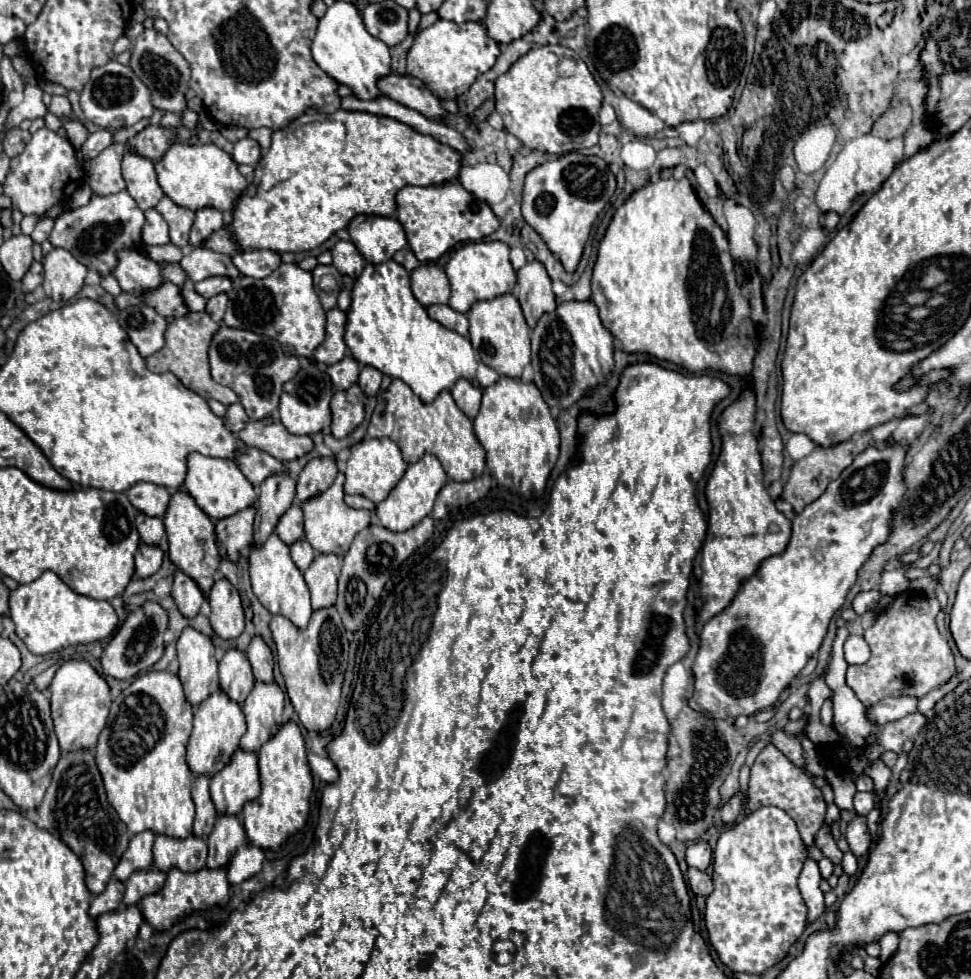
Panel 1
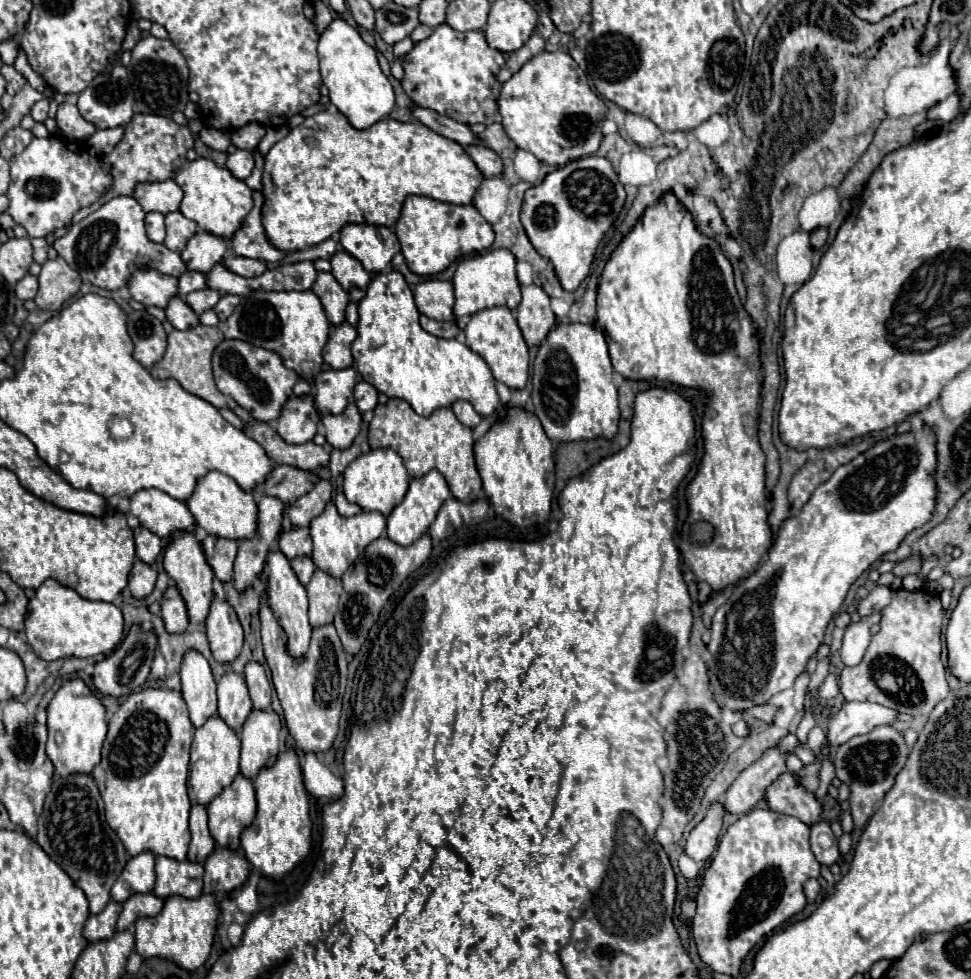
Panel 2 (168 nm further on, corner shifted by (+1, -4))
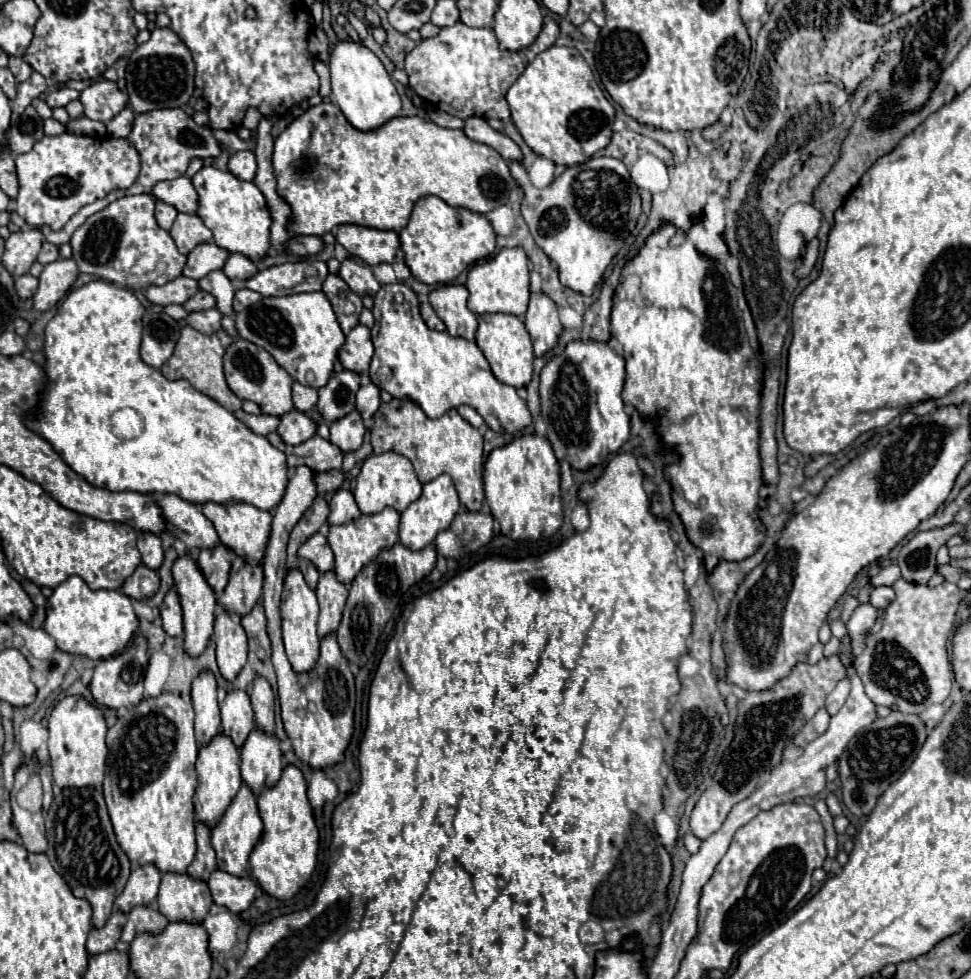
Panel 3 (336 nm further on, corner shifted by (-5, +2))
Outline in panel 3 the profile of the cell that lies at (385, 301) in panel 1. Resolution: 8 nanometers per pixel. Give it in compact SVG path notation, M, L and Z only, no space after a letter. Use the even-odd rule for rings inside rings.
M404 284L384 286L374 298L372 314L374 314L374 320L376 320L374 328L372 328L374 356L372 356L368 374L370 374L370 380L376 386L380 386L380 390L384 388L394 398L416 402L428 418L440 418L450 408L458 408L460 404L468 404L468 406L478 410L478 414L484 418L484 422L494 432L514 434L514 432L518 432L518 430L522 430L524 426L530 424L532 416L526 408L526 402L516 394L516 388L500 382L492 374L486 356L482 354L482 350L478 348L478 344L474 340L466 340L466 338L460 338L460 336L450 336L448 332L430 330L424 324L424 320L420 316L420 302L418 302L418 296L412 288L408 288ZM396 294L402 294L402 302L396 302Z

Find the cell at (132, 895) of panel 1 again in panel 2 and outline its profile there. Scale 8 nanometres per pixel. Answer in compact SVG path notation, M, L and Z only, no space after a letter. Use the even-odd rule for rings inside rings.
M152 892L150 894L134 894L132 898L128 898L124 902L122 914L118 918L118 930L132 930L132 926L138 918L158 916L162 906L164 906L164 900L156 898Z

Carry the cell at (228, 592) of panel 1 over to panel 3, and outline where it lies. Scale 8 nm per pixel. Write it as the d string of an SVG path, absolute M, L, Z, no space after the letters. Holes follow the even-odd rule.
M222 610L214 622L214 642L218 668L226 680L234 680L246 664L246 632L236 614Z

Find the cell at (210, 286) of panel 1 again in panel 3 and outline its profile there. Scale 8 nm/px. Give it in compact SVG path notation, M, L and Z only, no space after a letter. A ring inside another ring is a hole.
M198 290L186 304L184 308L188 312L198 312L198 310L208 310L208 308L214 308L216 306L216 298L204 290Z

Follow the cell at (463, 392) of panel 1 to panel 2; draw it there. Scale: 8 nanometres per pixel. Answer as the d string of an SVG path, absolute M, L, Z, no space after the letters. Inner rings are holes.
M458 400L458 402L452 406L452 410L454 410L456 418L458 418L464 426L468 426L468 428L476 428L476 426L480 424L480 420L482 420L482 418L476 414L476 410L472 408L470 402Z

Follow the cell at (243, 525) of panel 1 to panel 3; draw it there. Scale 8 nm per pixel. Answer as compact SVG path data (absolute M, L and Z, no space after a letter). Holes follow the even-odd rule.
M216 544L214 548L204 548L198 556L198 566L204 572L212 590L220 594L228 584L228 574L232 568L232 550L224 544Z

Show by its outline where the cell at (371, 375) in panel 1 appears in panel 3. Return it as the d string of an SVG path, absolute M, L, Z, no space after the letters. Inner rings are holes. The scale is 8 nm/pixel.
M372 382L366 384L366 386L360 386L358 394L356 394L356 408L360 410L362 418L372 418L374 412L378 410L380 406L380 390L378 386L374 386Z

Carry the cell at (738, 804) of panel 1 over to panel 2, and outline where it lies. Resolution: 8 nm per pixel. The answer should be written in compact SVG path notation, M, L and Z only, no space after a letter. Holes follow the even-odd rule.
M778 746L764 752L764 756L750 768L740 772L724 796L724 808L732 814L750 812L762 798L766 788L786 770L786 758L790 752L782 752Z

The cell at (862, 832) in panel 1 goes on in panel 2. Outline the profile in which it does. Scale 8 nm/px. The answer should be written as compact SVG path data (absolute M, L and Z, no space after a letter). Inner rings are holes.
M878 726L868 734L854 736L846 744L838 746L834 754L836 778L850 788L850 812L856 828L864 828L868 818L876 812L880 798L892 788L896 774L904 768L910 754L910 746L904 742L902 732L892 726Z

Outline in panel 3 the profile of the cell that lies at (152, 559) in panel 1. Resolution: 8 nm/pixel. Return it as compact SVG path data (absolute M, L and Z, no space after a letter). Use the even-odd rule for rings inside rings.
M140 564L134 570L134 574L124 582L122 592L130 598L144 600L144 598L150 598L152 594L156 594L158 586L160 586L160 578L158 578L156 570L150 570L148 566Z

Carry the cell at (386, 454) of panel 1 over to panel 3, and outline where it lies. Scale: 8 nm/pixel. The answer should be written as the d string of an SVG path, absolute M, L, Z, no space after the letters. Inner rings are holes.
M382 452L372 454L362 462L360 474L356 478L354 498L362 514L376 514L386 506L394 508L396 512L404 512L420 496L420 490L422 482L416 478L412 462L398 452Z

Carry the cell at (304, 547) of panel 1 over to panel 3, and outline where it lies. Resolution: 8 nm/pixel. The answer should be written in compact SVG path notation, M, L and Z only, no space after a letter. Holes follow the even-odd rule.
M298 560L298 570L304 574L304 580L306 580L306 584L314 590L316 588L316 582L318 582L318 576L320 576L320 572L318 572L318 568L310 562L310 560Z

